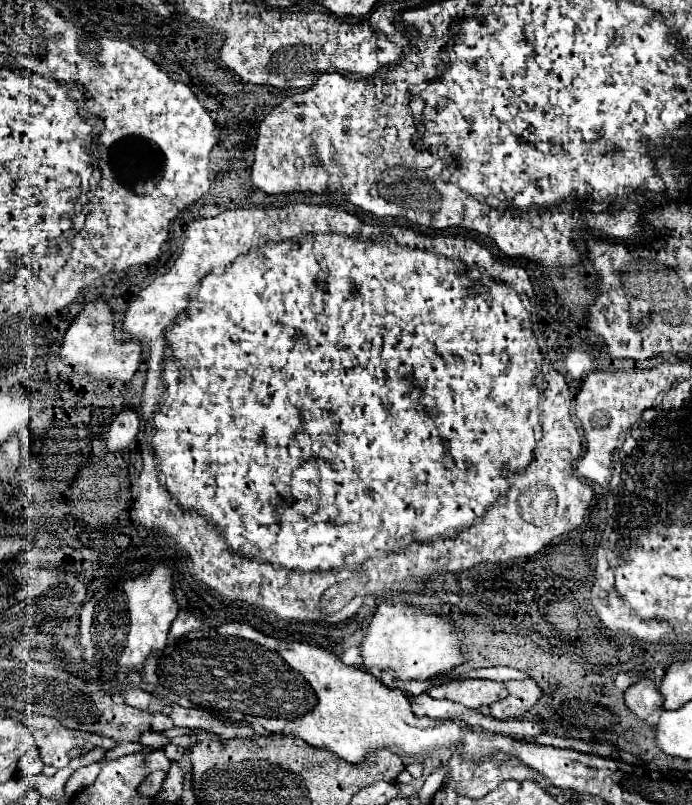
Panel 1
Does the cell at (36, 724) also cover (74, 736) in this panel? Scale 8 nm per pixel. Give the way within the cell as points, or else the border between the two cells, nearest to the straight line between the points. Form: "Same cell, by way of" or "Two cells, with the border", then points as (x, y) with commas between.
Same cell, by way of (61, 731)

